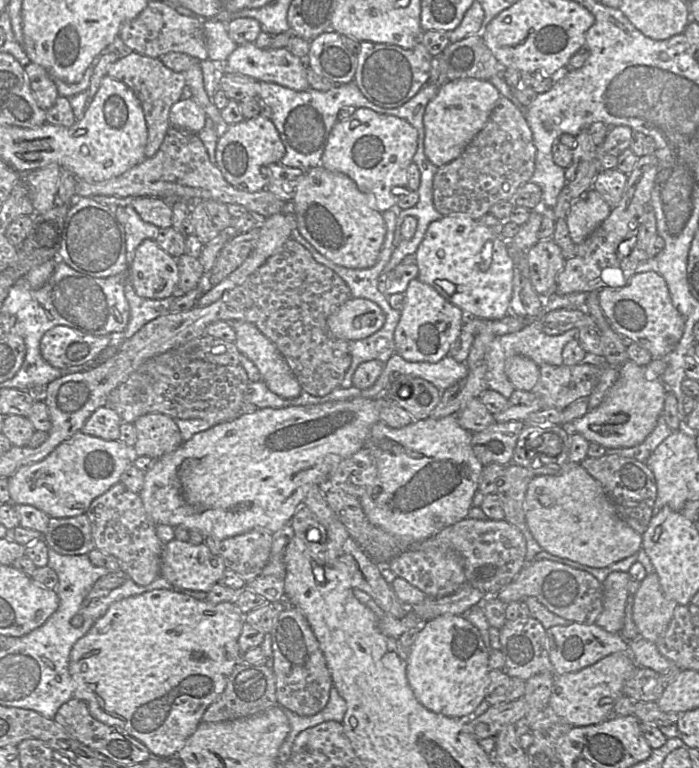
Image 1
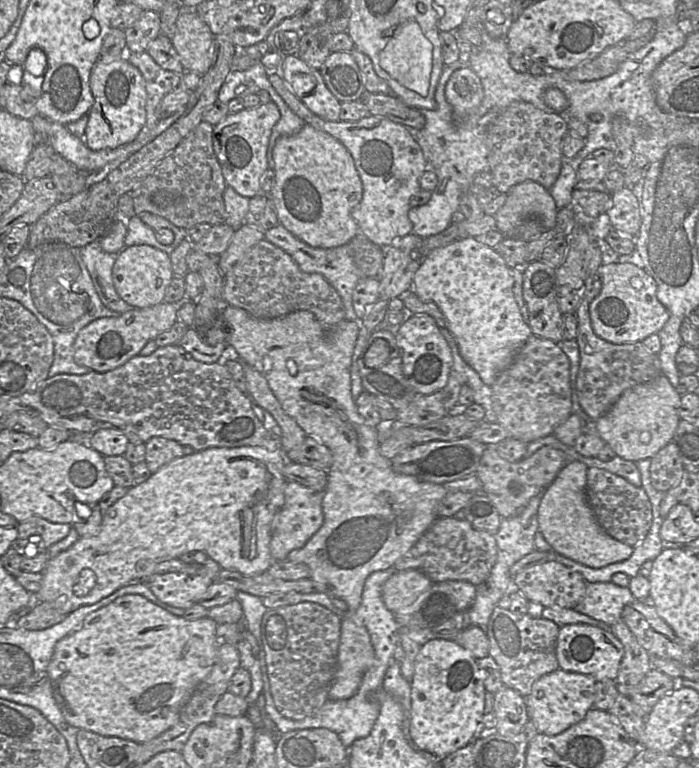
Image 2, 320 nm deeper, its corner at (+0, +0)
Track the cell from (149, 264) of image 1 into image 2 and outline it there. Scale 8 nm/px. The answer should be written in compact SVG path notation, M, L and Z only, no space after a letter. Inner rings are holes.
M145 244L124 247L118 253L112 268L116 292L133 308L146 308L162 303L173 275L170 256L160 249Z

